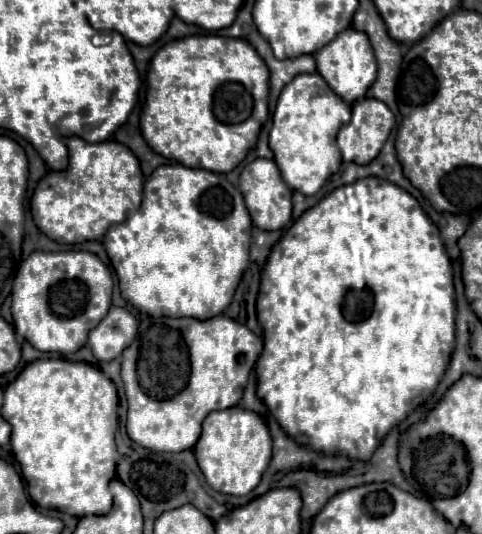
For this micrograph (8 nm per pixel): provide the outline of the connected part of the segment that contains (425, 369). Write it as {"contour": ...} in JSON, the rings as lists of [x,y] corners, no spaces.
{"contour":[[[369,176],[353,184],[335,188],[329,196],[317,202],[313,208],[301,214],[299,220],[281,236],[271,248],[267,258],[267,276],[261,276],[261,288],[257,296],[257,320],[267,324],[267,348],[255,364],[257,372],[257,396],[267,404],[281,428],[299,444],[327,454],[345,454],[355,460],[369,460],[383,436],[401,422],[411,410],[413,402],[427,392],[433,392],[449,364],[455,344],[455,290],[453,270],[445,246],[439,236],[439,228],[429,220],[419,202],[389,180]]]}

